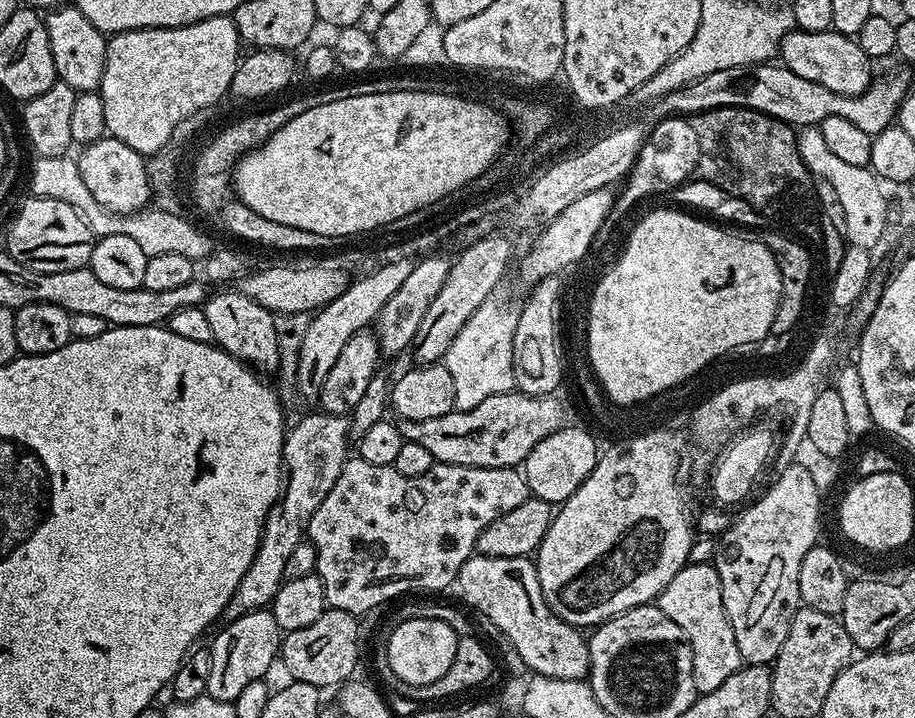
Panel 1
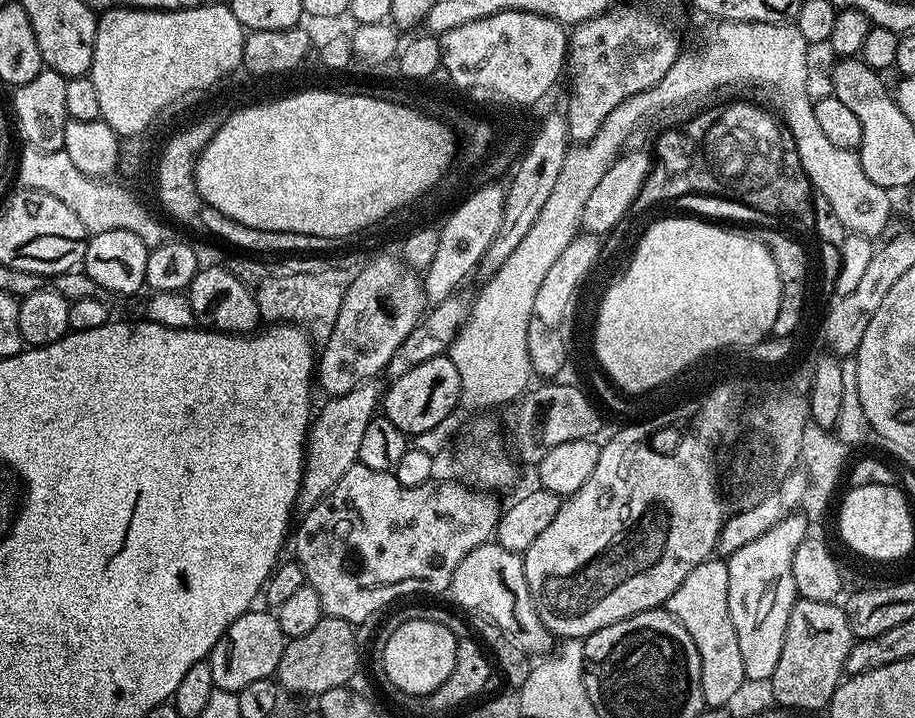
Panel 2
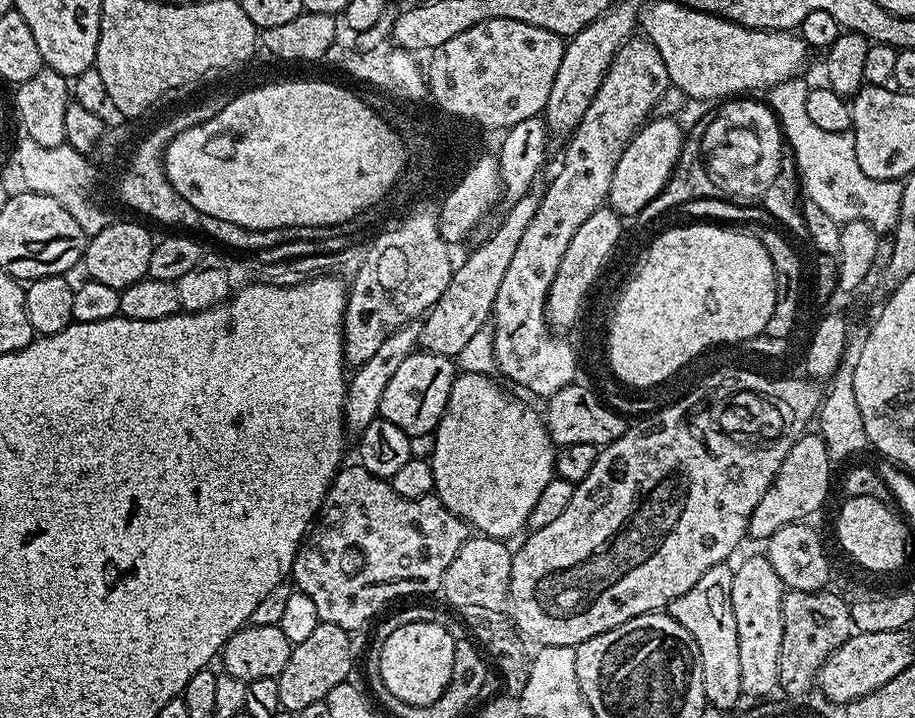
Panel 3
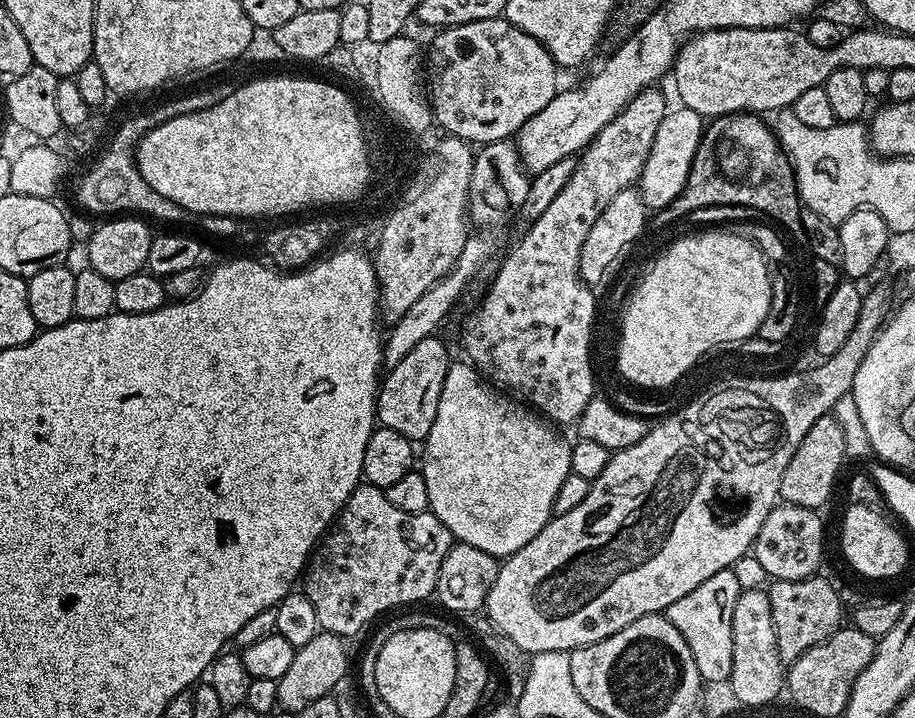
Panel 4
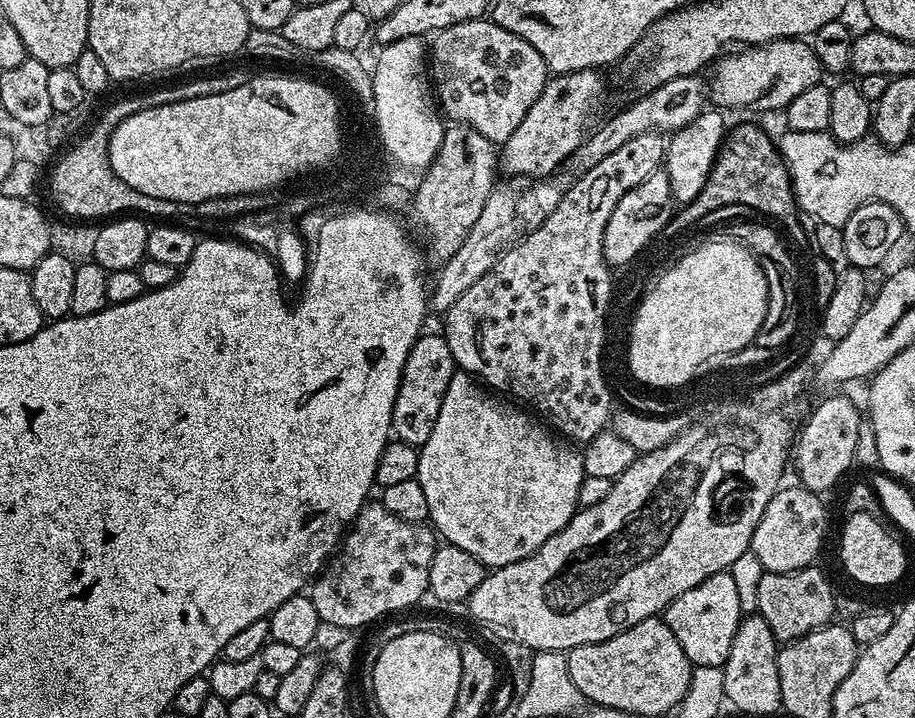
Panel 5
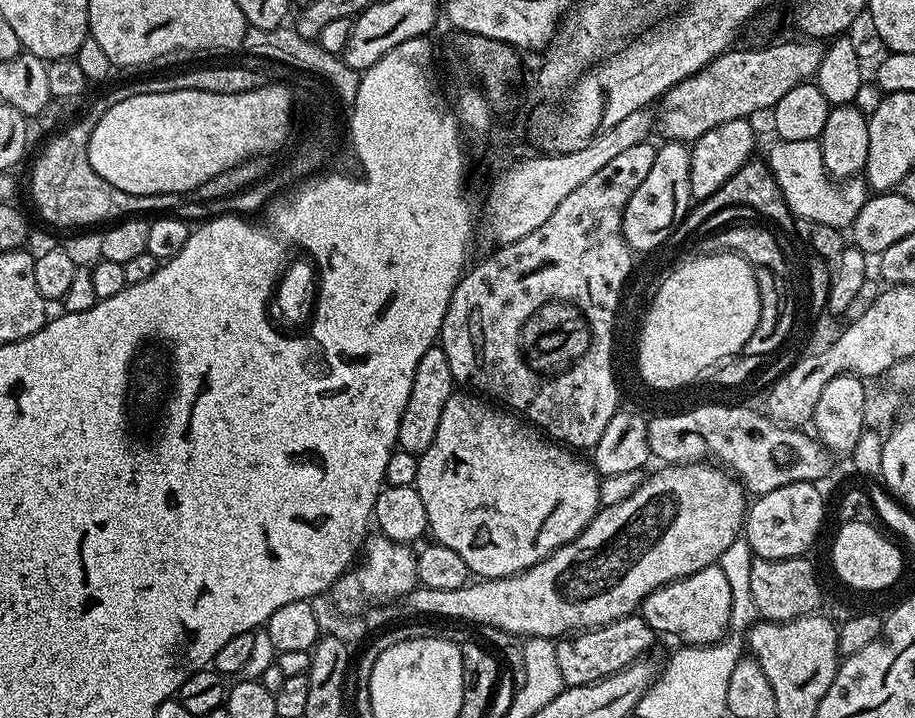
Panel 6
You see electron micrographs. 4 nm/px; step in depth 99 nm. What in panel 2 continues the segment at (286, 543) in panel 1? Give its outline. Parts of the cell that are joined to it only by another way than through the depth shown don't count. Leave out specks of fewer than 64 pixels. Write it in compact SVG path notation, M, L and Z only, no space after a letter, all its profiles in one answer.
M376 382L362 384L350 390L350 394L342 394L325 399L313 415L308 430L306 451L304 453L304 473L300 483L300 493L296 499L296 508L301 513L309 512L322 498L328 495L338 478L350 470L350 466L360 458L362 433L370 426L372 417L377 415L378 405L382 400L382 388Z

